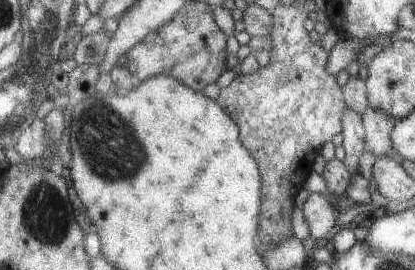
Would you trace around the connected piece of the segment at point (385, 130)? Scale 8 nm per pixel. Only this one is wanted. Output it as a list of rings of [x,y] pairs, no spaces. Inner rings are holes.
[[[369,107],[363,116],[367,127],[367,149],[378,156],[378,159],[384,158],[395,149],[392,133],[398,120],[390,113],[378,111],[374,107]]]

